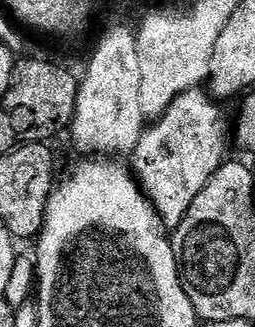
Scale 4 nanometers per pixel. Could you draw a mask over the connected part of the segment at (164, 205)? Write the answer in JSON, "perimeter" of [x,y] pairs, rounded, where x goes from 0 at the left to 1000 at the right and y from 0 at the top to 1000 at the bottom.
{"perimeter":[[[788,266],[745,269],[690,297],[635,355],[569,394],[518,468],[518,523],[541,572],[573,590],[659,703],[706,691],[784,581],[800,581],[890,498],[886,428],[894,440],[910,379],[886,370],[851,315],[867,318],[820,278]]]}

